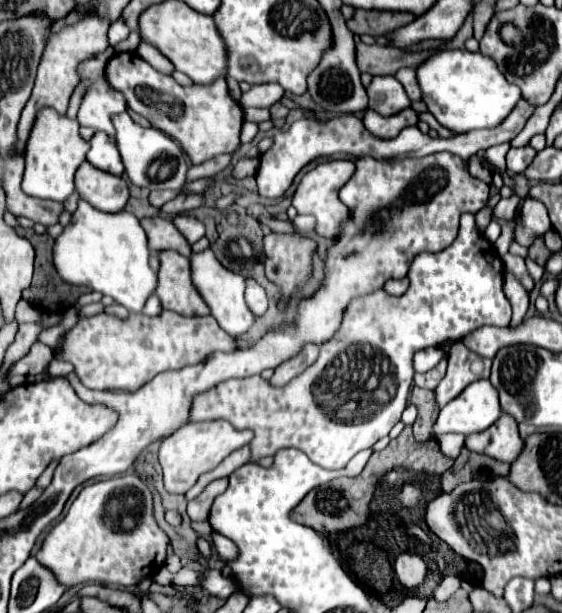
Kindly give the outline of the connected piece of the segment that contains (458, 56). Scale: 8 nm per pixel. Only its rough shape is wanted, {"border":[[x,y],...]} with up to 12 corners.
{"border":[[467,49],[417,67],[429,113],[453,133],[493,129],[523,99]]}

